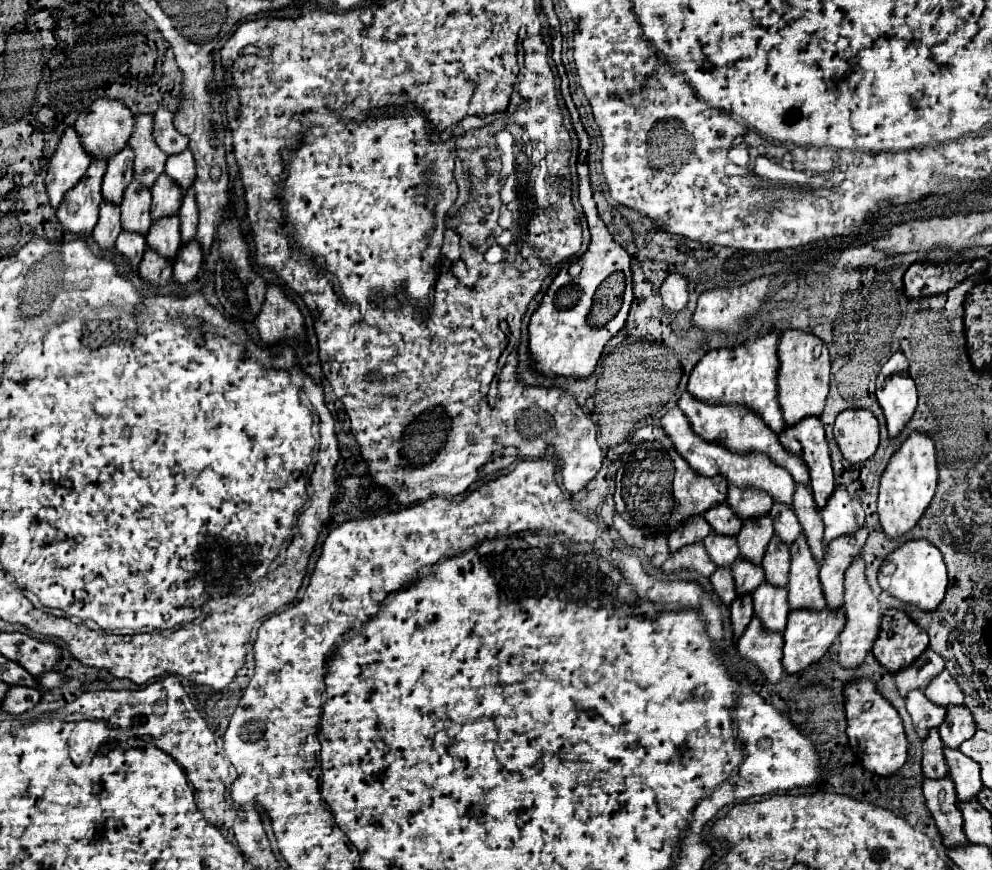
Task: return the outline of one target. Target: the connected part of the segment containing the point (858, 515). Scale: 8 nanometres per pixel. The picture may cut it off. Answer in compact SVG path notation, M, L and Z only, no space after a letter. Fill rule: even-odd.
M836 486L828 504L822 508L822 518L826 524L824 544L830 544L834 538L864 526L864 508L844 486Z

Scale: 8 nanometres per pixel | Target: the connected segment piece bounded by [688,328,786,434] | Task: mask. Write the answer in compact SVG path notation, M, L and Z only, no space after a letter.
M772 328L766 334L750 338L750 344L742 344L730 350L708 352L694 366L690 380L688 380L688 392L708 404L744 404L752 408L754 412L758 412L762 420L776 434L780 434L786 426L780 404L778 404L778 390L776 390L778 368L780 368L780 360L778 360L780 336L782 332Z

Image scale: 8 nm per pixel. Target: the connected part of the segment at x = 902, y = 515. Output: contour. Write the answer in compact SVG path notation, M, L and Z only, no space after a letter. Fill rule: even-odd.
M912 432L902 446L892 454L882 478L880 478L880 496L878 496L878 514L884 534L888 538L902 536L912 530L924 510L928 508L934 490L938 484L938 464L936 464L936 446L930 434Z

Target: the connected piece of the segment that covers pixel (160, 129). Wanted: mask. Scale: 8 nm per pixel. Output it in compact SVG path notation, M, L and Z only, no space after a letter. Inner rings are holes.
M158 108L156 110L154 124L156 124L156 130L154 130L156 144L168 156L178 154L178 152L182 152L182 150L188 148L188 138L174 128L174 124L172 124L172 112L168 108Z

